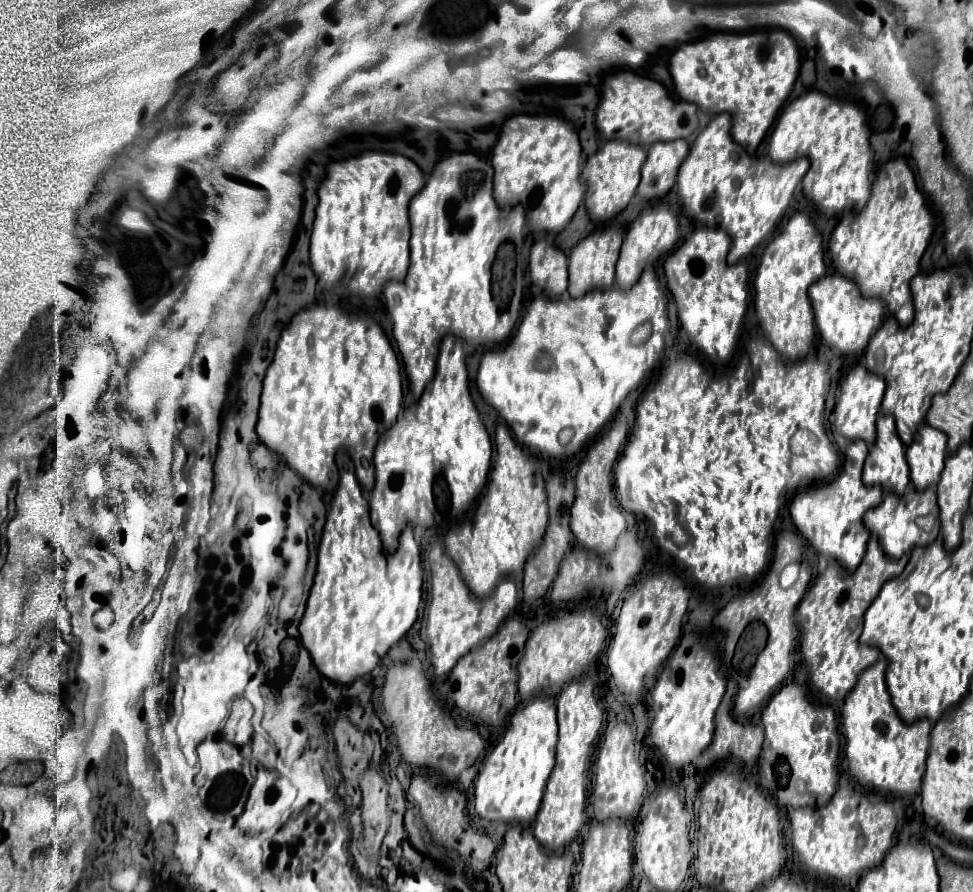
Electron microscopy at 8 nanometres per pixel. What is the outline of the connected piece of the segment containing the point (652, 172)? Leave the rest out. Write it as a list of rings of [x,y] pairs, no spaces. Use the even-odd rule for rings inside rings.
[[[688,140],[656,142],[648,150],[648,158],[642,166],[638,196],[644,200],[656,200],[666,196],[676,182],[678,168],[686,158],[688,148]]]

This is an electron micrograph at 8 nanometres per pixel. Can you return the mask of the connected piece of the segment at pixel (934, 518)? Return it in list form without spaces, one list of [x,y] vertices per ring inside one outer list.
[[[926,488],[924,492],[908,490],[904,496],[888,494],[884,496],[882,504],[878,508],[872,508],[864,516],[864,526],[870,532],[876,532],[880,546],[888,558],[902,558],[906,552],[910,552],[916,546],[928,546],[936,540],[940,532],[938,522],[938,504],[936,504],[936,490]]]

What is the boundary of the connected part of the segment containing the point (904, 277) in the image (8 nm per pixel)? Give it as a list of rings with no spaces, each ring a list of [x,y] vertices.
[[[904,158],[878,170],[866,208],[860,214],[850,212],[848,218],[850,226],[846,228],[844,216],[830,238],[830,254],[838,274],[856,282],[864,298],[880,298],[898,324],[906,328],[914,318],[910,280],[918,274],[918,262],[928,246],[934,222]]]

